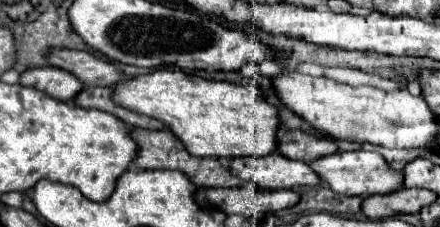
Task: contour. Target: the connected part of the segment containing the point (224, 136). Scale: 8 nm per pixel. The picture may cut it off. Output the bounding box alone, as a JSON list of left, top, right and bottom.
[112,69,278,157]

